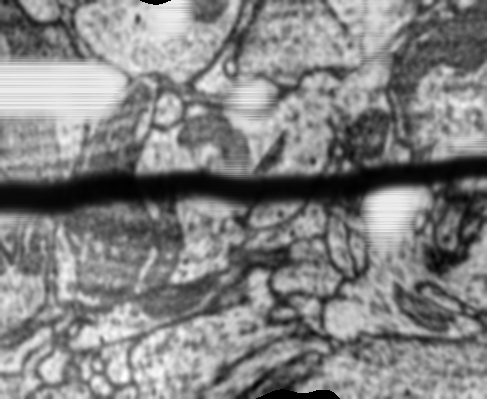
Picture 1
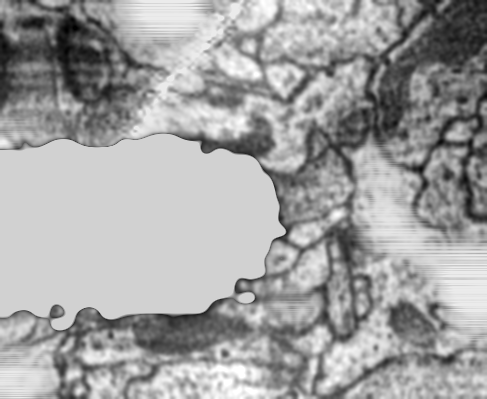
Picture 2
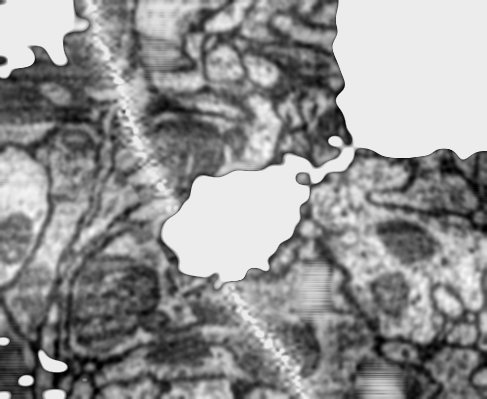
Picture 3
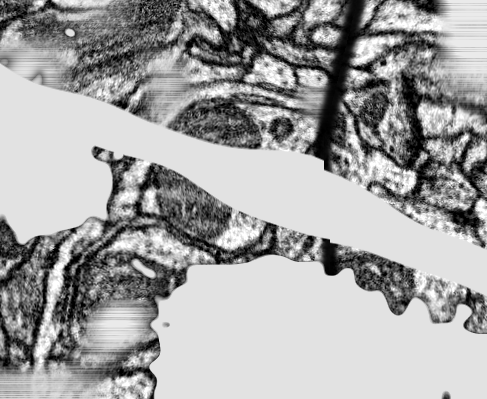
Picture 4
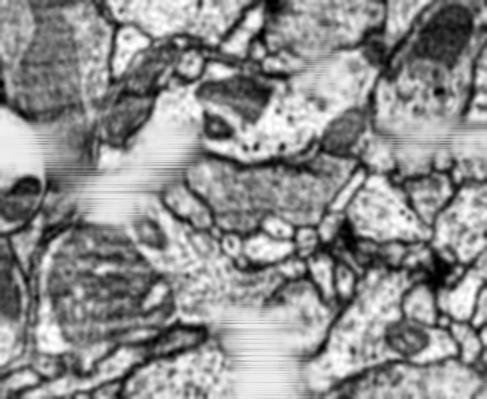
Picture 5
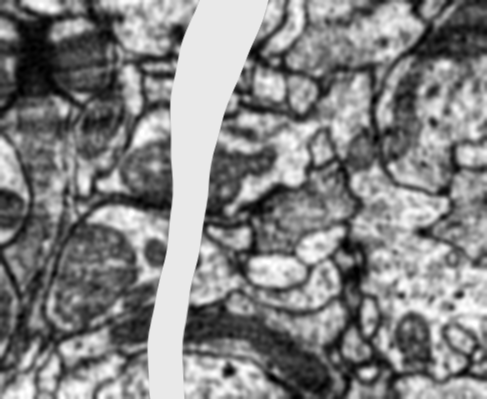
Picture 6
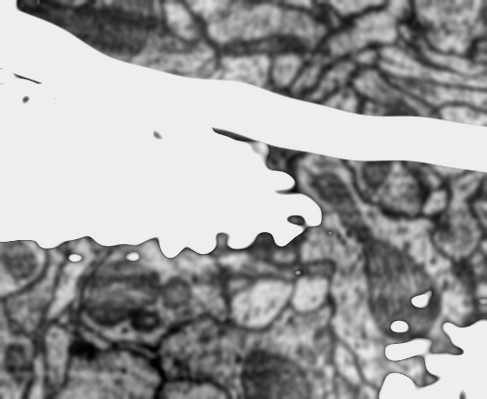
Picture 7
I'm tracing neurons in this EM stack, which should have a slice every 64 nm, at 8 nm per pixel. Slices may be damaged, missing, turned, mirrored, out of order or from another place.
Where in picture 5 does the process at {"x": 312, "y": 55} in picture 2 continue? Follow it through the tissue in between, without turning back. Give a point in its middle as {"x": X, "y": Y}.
{"x": 317, "y": 13}

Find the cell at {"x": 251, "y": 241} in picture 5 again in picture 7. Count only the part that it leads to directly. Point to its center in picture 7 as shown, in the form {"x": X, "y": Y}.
{"x": 261, "y": 301}

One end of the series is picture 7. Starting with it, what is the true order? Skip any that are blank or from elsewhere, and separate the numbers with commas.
7, 4, 3, 6, 2, 1, 5

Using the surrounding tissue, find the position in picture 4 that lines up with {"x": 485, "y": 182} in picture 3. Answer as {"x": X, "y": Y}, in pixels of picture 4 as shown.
{"x": 486, "y": 188}

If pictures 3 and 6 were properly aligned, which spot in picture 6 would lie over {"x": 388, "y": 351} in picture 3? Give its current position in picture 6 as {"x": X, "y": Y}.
{"x": 412, "y": 386}

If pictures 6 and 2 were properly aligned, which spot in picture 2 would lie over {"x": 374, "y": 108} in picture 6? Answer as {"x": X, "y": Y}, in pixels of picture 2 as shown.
{"x": 362, "y": 97}

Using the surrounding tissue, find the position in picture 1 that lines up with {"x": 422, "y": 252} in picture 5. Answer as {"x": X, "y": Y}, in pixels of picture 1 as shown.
{"x": 419, "y": 233}

